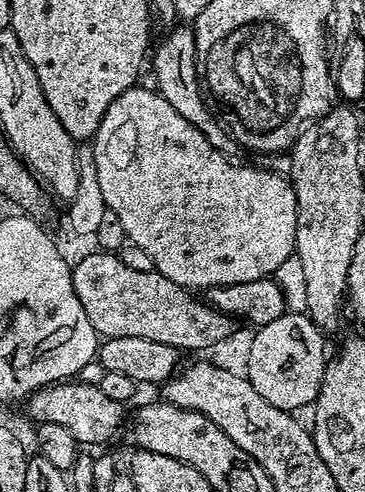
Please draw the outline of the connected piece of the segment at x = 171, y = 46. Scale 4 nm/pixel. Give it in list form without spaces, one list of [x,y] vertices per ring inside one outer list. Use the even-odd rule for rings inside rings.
[[[188,25],[176,28],[156,49],[154,49],[154,73],[156,75],[156,89],[164,100],[170,102],[175,110],[186,121],[194,125],[195,128],[203,132],[210,145],[220,150],[233,146],[234,140],[227,126],[216,116],[211,115],[202,97],[204,91],[200,78],[199,60],[196,56],[196,36],[195,30]]]

